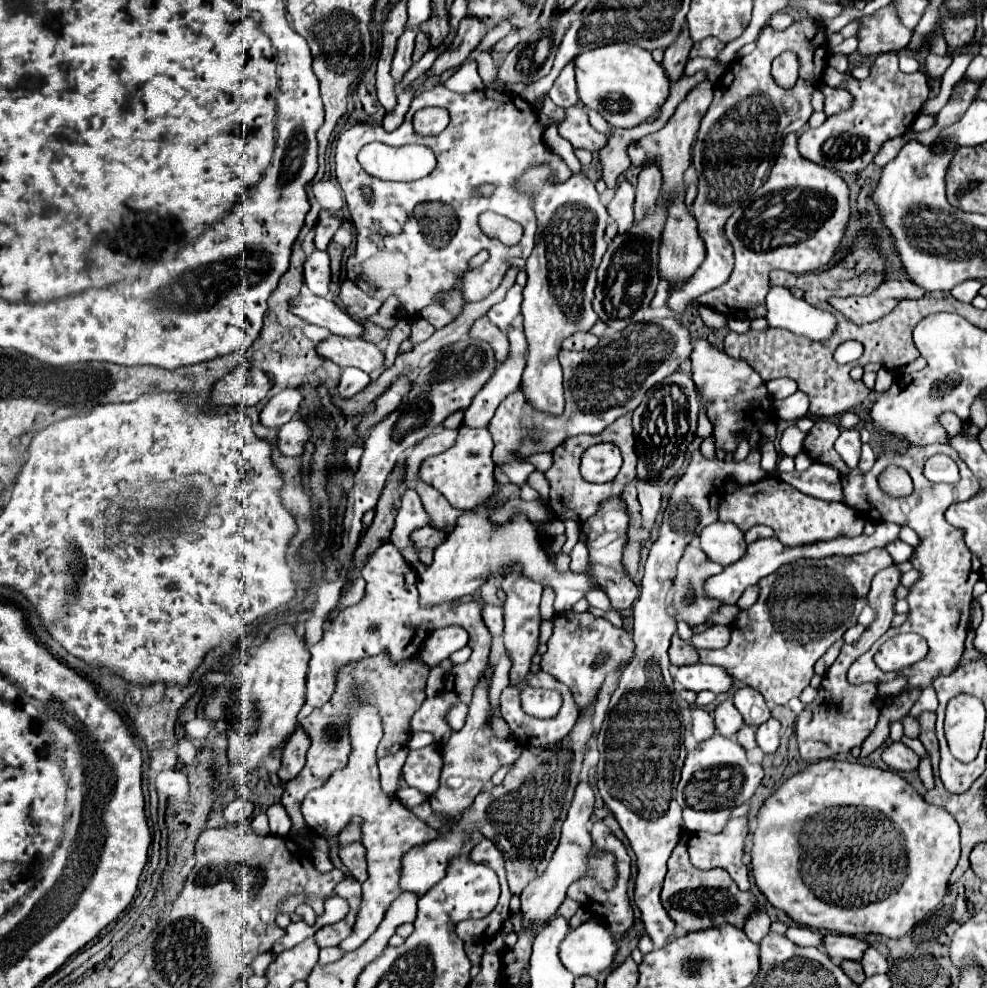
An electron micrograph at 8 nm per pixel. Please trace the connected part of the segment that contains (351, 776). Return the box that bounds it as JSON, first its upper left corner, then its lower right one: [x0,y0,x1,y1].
[301,702,437,952]

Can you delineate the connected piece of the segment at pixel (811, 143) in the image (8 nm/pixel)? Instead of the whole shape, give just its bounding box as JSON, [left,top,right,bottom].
[797,52,929,172]

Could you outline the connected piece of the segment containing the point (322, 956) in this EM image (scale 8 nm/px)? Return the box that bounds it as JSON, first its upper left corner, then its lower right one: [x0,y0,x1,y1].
[319,946,343,966]

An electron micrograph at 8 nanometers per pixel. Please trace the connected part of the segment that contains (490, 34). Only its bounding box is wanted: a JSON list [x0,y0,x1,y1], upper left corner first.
[479,20,513,51]

